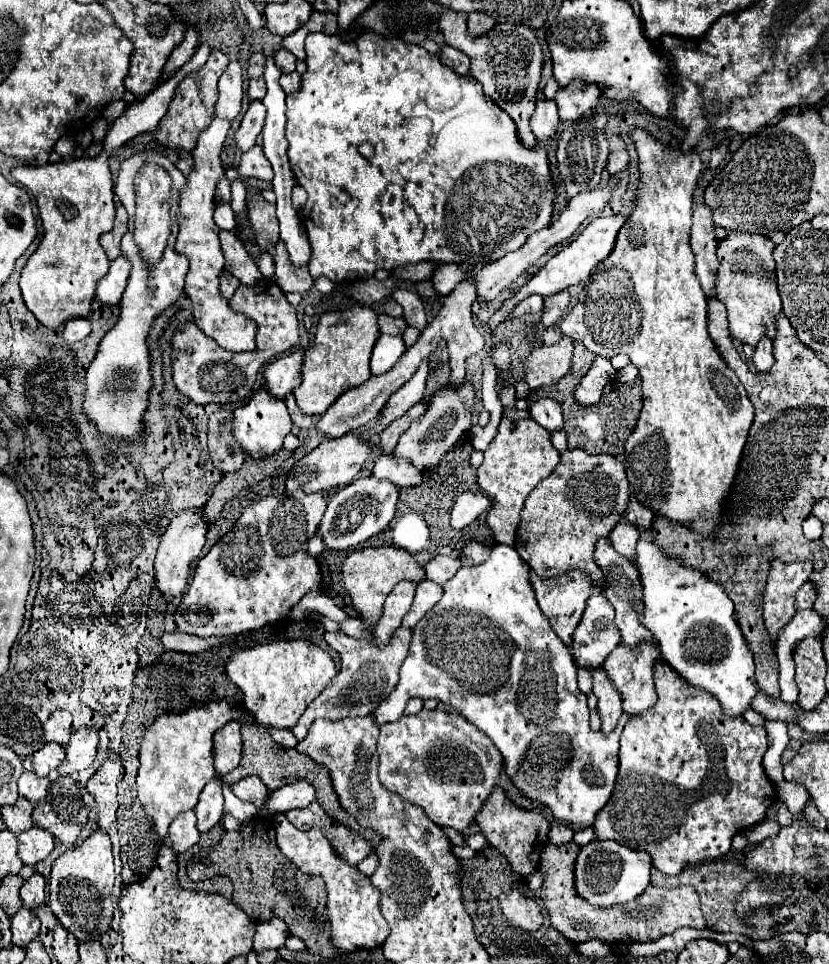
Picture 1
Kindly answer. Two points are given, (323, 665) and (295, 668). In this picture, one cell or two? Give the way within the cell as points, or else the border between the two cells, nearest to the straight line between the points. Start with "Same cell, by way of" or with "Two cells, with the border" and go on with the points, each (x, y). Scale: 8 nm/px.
Same cell, by way of (309, 669)

